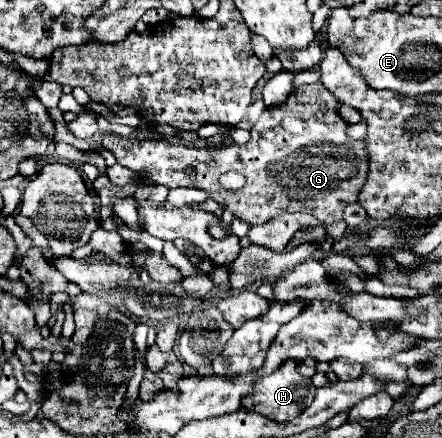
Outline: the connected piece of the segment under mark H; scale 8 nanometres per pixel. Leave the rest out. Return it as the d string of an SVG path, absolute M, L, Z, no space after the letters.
M289 358L275 372L259 378L255 382L253 392L247 398L243 398L243 408L251 410L251 412L259 412L275 422L291 422L301 414L303 408L307 408L311 404L313 396L315 396L315 386L311 382L305 384L305 382L297 380L297 362L293 358Z

